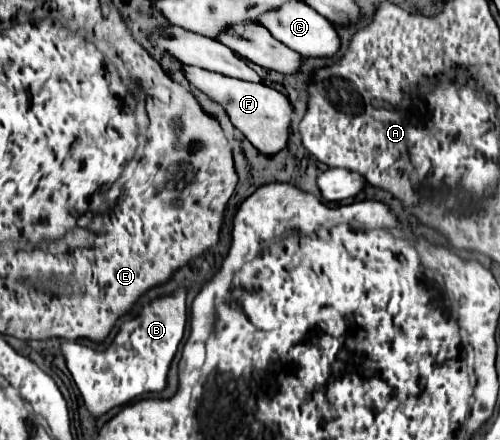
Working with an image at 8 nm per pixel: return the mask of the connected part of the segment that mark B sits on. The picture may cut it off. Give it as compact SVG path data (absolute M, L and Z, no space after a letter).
M177 287L175 293L157 297L143 305L139 317L121 322L119 333L105 351L85 347L77 341L61 343L67 369L71 371L73 381L77 383L85 407L93 419L99 419L113 407L127 405L131 399L143 393L159 393L167 387L169 367L179 349L187 323L186 297L187 289Z

